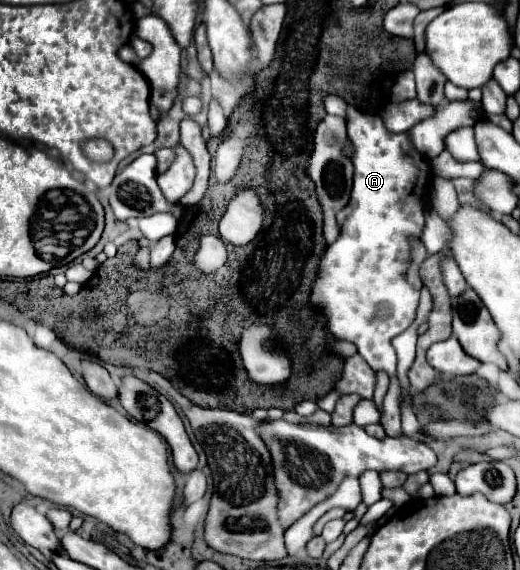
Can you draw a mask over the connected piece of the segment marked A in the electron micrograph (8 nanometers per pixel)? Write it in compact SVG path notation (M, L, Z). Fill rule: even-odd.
M348 107L346 125L348 125L350 143L354 147L354 153L352 153L352 165L354 165L352 197L350 197L348 205L342 211L338 211L338 215L336 215L338 227L340 227L340 237L336 239L336 243L326 247L324 259L318 269L318 279L314 281L314 287L312 287L310 303L314 307L322 309L324 319L326 319L326 327L334 337L354 343L358 347L358 353L364 357L364 361L372 369L388 371L390 386L383 400L380 423L387 436L396 437L401 434L401 387L398 387L398 379L396 379L396 353L394 353L390 341L392 341L392 337L406 331L416 317L420 293L414 291L406 283L404 271L408 269L408 261L410 261L408 237L418 237L424 227L420 199L422 199L422 193L430 185L432 171L428 165L428 159L410 145L408 133L400 133L400 135L390 133L378 115L360 113L356 107Z

